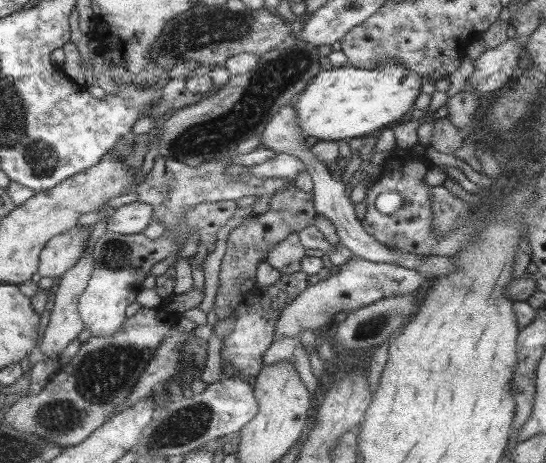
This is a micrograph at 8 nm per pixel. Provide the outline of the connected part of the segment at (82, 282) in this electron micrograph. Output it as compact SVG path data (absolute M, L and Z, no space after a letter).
M85 249L85 252L81 255L75 267L65 272L63 277L58 281L59 287L57 287L55 294L54 309L50 315L47 329L45 329L45 335L43 335L43 343L41 343L39 348L47 360L58 359L60 353L62 353L86 327L84 319L81 317L79 303L85 288L88 287L93 268L96 267L96 259L93 258L93 253L87 253L86 251L87 249Z

